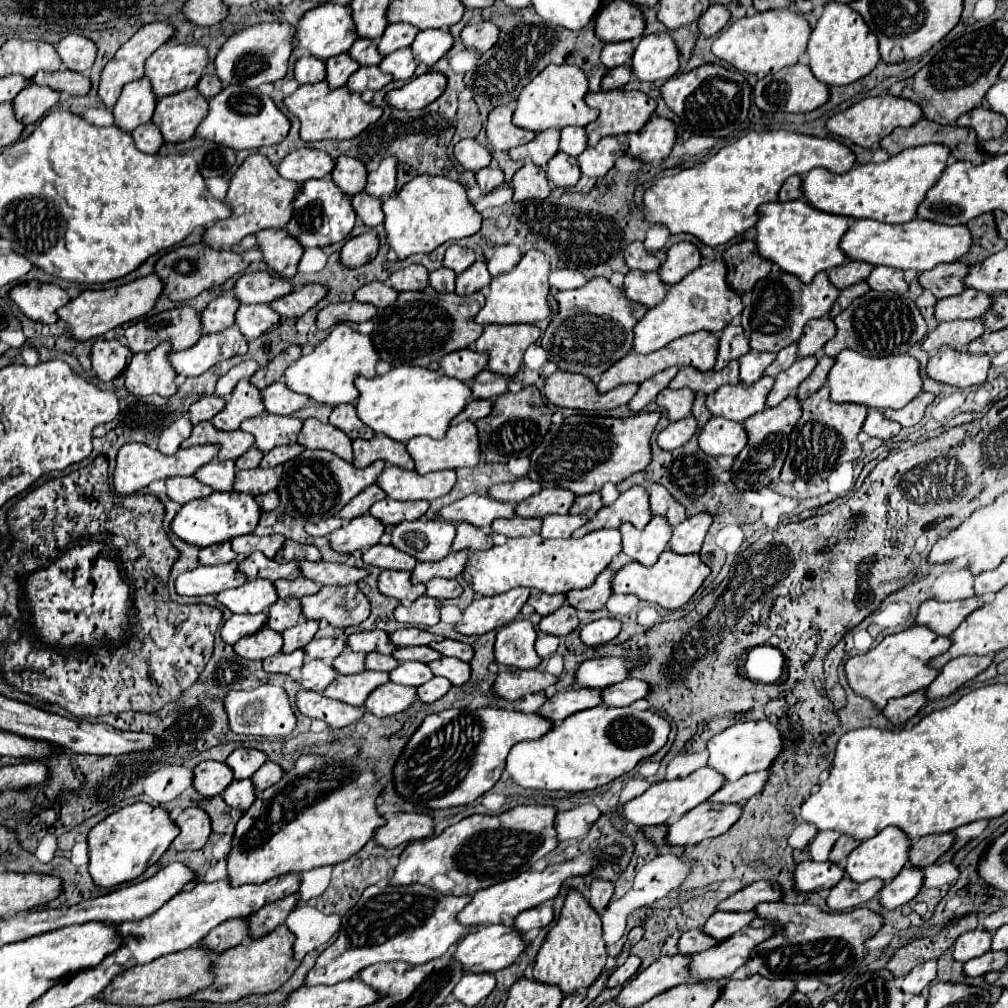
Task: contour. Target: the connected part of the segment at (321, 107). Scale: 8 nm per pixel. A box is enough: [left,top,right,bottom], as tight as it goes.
[284,81,382,141]

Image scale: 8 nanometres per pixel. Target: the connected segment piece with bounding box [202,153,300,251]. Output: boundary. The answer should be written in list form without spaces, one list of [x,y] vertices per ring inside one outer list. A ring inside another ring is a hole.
[[[260,153],[248,155],[232,175],[230,187],[224,199],[224,203],[232,209],[232,215],[224,221],[214,223],[212,227],[206,227],[202,235],[202,243],[208,245],[210,249],[226,251],[246,235],[254,235],[262,229],[284,229],[286,221],[290,219],[290,201],[294,199],[294,193],[298,189],[300,189],[298,183],[286,181],[284,177],[278,175],[278,171],[268,161],[268,157]]]

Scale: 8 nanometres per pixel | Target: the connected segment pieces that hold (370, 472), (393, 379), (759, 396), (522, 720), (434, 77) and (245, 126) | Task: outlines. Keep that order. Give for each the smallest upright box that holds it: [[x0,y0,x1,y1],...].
[[278,449,384,523],[354,365,472,443],[706,375,774,423],[394,707,552,809],[386,71,446,109],[196,85,290,151]]

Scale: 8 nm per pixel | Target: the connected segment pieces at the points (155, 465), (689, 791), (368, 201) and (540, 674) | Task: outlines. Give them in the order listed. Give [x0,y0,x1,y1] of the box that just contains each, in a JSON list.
[[114,443,220,495],[622,767,724,829],[352,193,384,229],[492,669,556,701]]

